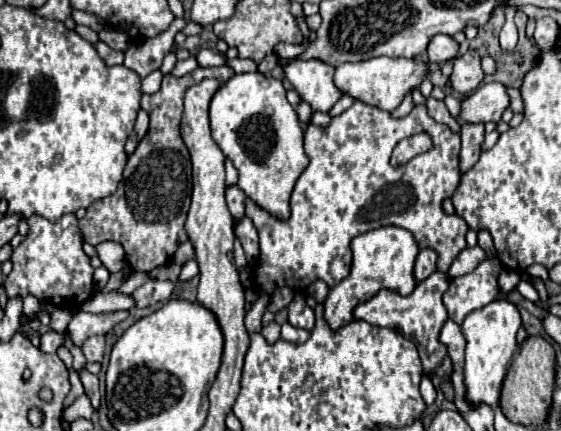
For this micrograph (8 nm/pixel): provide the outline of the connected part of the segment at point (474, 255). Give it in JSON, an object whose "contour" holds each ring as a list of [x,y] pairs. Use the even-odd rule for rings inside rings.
{"contour":[[[474,245],[474,247],[466,247],[458,253],[458,257],[452,261],[450,269],[448,269],[448,277],[460,277],[460,275],[466,275],[470,271],[474,271],[482,261],[486,259],[486,253],[482,247]]]}

